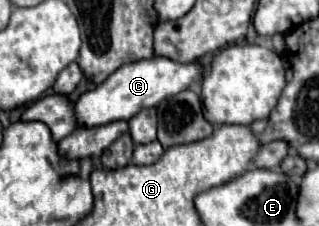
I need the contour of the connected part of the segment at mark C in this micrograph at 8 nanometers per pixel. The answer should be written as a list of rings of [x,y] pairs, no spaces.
[[[154,56],[144,62],[130,62],[128,66],[122,66],[112,76],[108,76],[96,90],[90,90],[76,100],[76,120],[78,124],[86,126],[102,126],[114,120],[130,120],[142,108],[158,106],[164,98],[178,94],[180,90],[186,90],[192,82],[200,82],[206,70],[208,68],[200,62],[182,64],[164,56]]]

